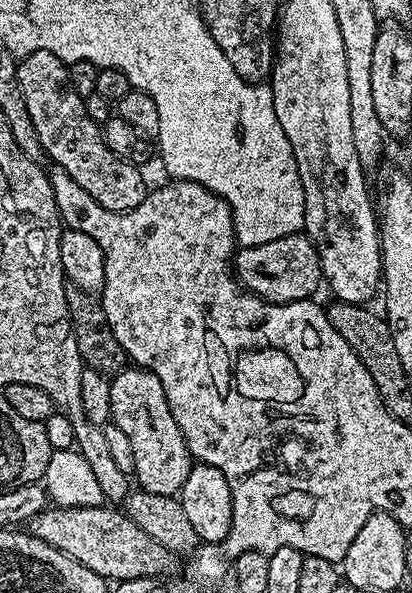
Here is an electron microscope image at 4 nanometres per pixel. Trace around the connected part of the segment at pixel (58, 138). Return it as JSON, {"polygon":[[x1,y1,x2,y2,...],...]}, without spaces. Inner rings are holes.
{"polygon":[[36,50,18,60,18,81,24,94,24,106,28,106,28,114,32,114,32,126,36,126,40,146,51,161,55,160,53,163,57,167,63,168,75,183,88,190,88,194,92,194,92,198,96,198,96,202,100,202,100,206,108,210,127,212,144,202,148,185,142,181,141,174,133,168,135,165,131,161,114,155,106,144,106,139,102,137,102,128,92,122,92,118,88,118,85,99,76,94,76,90,70,85,70,69,65,62,48,50]]}

